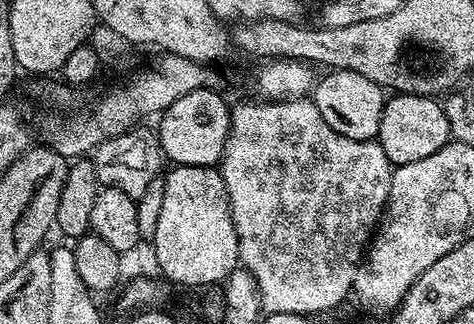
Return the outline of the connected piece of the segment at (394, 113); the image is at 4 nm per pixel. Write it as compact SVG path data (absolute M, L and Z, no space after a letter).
M394 94L387 99L376 139L384 154L388 154L391 165L420 162L420 158L428 158L428 154L436 154L440 146L451 143L450 120L445 107L438 103L433 96Z

